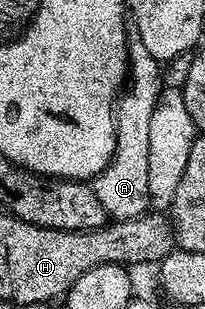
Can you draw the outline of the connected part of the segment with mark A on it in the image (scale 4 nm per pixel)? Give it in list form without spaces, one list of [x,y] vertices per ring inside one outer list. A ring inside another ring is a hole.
[[[136,38],[131,39],[128,44],[128,87],[117,101],[114,118],[118,145],[108,166],[92,181],[96,198],[100,198],[100,206],[104,206],[111,221],[131,220],[151,207],[148,194],[148,122],[164,87],[158,68],[160,61],[148,54],[148,46]]]

